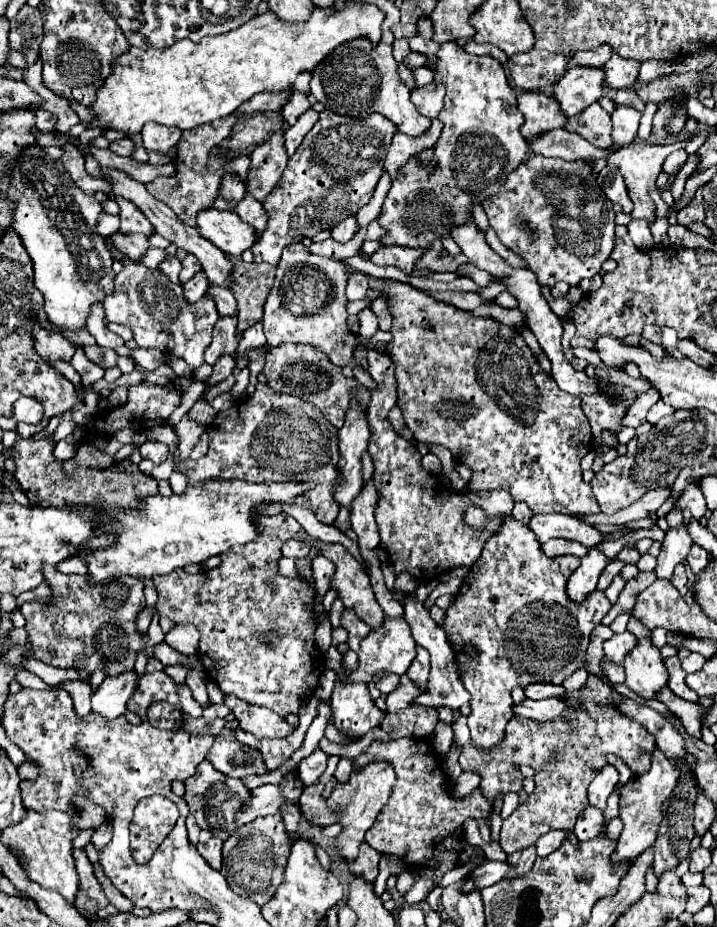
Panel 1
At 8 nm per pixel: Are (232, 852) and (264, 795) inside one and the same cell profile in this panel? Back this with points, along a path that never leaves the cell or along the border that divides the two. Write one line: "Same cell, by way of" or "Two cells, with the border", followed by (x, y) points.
Two cells, with the border (238, 827), (247, 825), (248, 823), (251, 823), (252, 821), (255, 821), (257, 818), (260, 817), (271, 817)

